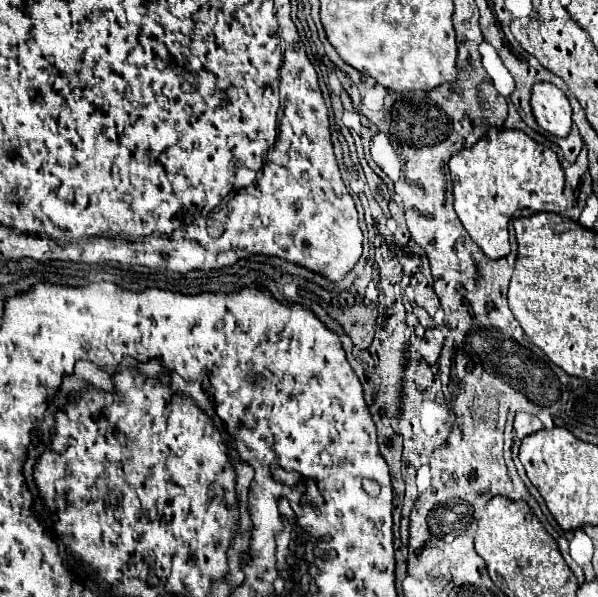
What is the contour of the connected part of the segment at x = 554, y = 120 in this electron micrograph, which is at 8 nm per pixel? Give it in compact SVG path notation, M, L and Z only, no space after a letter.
M550 82L534 84L530 106L540 128L560 138L570 134L572 108L560 88L556 88Z

